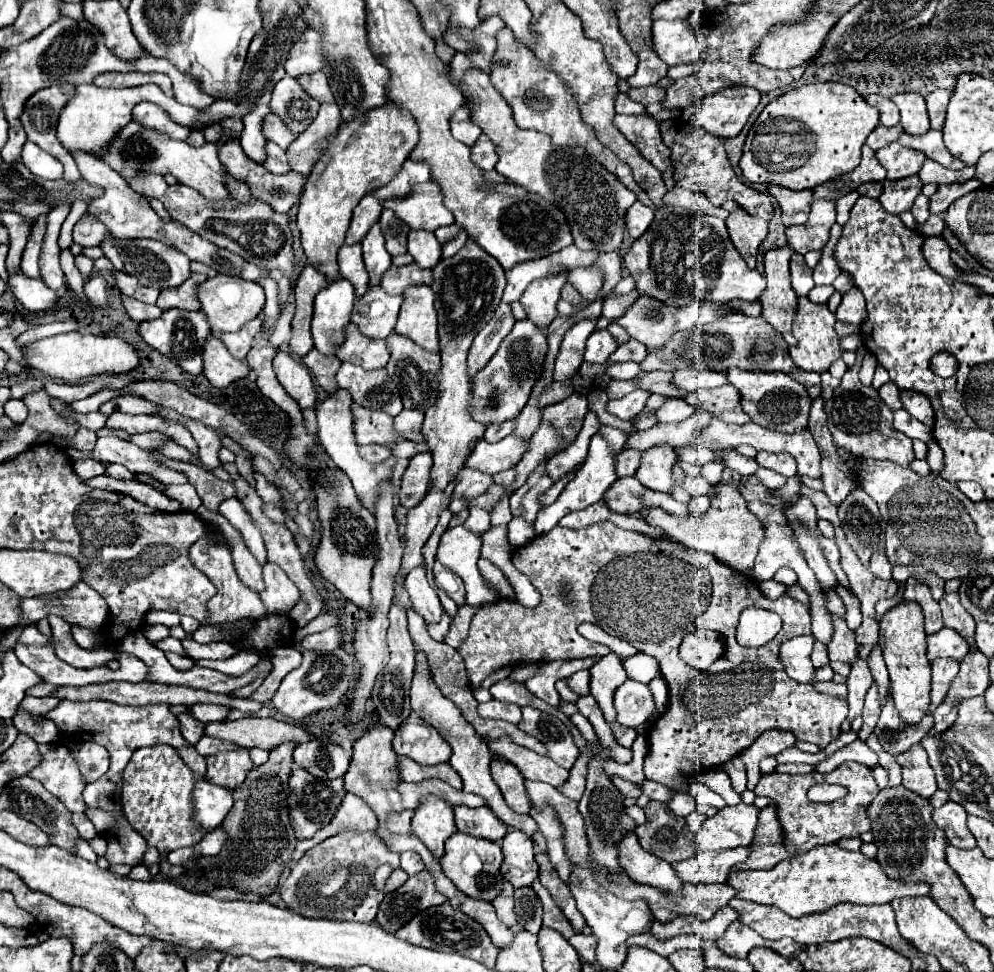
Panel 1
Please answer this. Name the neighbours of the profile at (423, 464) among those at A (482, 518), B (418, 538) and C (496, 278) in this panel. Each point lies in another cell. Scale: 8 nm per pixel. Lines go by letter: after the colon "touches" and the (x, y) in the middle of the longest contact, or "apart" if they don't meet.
A: apart
B: touches (422, 499)
C: touches (430, 469)

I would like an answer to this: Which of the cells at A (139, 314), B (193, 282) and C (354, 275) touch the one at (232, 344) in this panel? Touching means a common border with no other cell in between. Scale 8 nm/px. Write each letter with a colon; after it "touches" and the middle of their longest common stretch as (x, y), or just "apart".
A: apart
B: apart
C: apart

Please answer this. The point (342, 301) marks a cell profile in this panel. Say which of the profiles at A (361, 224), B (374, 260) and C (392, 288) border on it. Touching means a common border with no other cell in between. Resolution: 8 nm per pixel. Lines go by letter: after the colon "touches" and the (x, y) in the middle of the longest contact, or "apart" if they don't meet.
A: apart
B: apart
C: apart

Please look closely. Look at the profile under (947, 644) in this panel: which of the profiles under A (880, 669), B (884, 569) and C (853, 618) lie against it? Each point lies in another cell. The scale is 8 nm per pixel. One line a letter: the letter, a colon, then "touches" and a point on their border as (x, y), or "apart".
A: apart
B: apart
C: apart

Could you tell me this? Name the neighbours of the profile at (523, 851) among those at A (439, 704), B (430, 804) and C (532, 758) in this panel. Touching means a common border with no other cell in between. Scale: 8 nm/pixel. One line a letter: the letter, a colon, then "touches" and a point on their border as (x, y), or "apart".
A: touches (520, 830)
B: apart
C: apart

